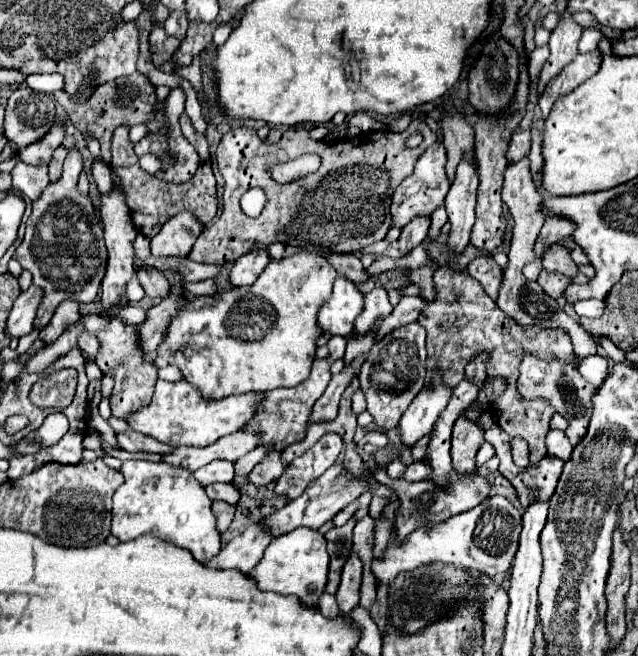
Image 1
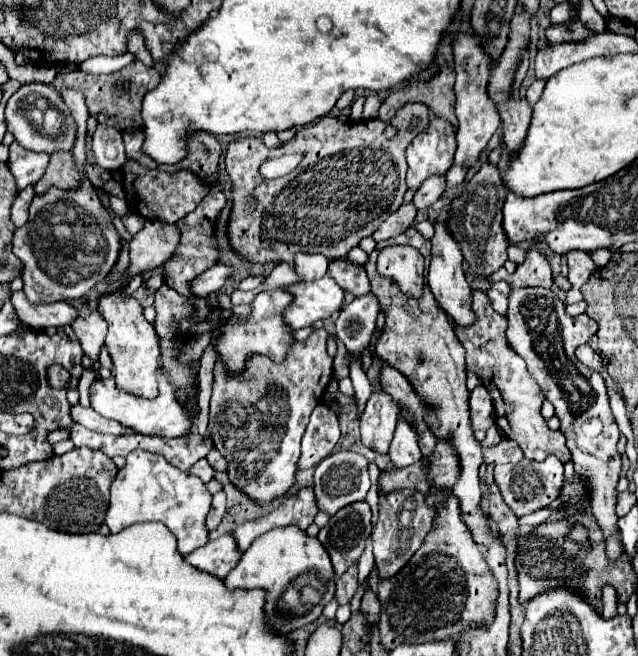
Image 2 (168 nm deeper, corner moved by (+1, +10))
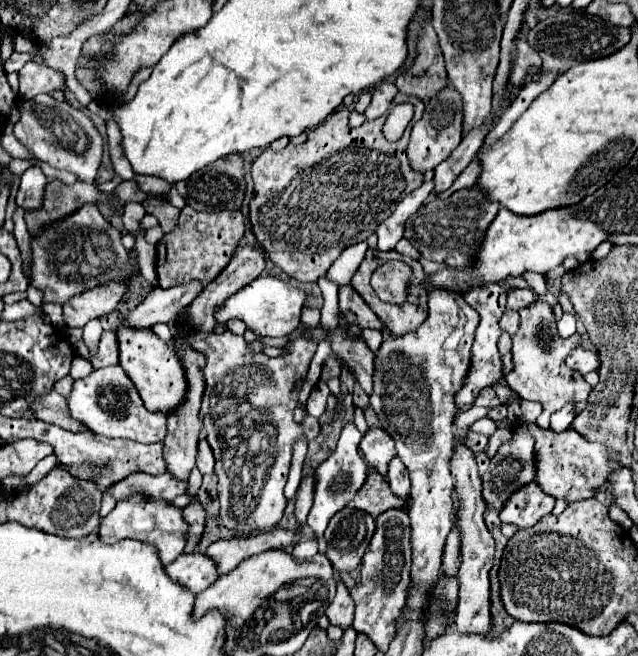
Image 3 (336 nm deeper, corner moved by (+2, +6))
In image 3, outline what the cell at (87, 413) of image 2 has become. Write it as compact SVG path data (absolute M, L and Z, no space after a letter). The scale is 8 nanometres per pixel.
M54 390L42 394L42 398L36 398L30 404L30 410L34 410L34 418L36 420L48 422L48 424L56 424L56 426L60 426L64 430L70 430L70 432L84 432L86 430L80 422L76 422L68 414L68 408L64 404L64 396L60 396Z

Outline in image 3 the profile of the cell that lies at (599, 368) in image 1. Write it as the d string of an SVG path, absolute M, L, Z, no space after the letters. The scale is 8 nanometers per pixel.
M578 346L568 354L566 364L570 364L572 370L580 370L580 374L588 374L600 366L600 360L598 360L596 352L590 352L590 350L584 350Z

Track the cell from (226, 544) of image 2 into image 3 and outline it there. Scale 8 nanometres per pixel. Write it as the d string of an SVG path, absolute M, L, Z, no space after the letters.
M180 554L172 564L166 566L166 574L192 594L206 590L218 578L216 566L206 554Z

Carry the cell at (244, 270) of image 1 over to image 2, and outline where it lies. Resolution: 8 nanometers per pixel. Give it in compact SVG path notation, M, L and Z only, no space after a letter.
M215 264L215 266L211 266L207 272L203 272L199 278L195 278L195 280L191 282L191 290L193 290L195 296L205 298L207 294L221 290L221 286L223 286L229 278L233 278L233 274L235 274L235 268L233 268L233 266Z

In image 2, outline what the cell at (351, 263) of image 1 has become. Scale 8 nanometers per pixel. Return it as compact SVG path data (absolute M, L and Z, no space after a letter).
M339 258L339 262L329 262L329 274L335 278L335 282L343 288L353 292L355 296L367 294L369 288L369 278L363 270L363 266L347 260L347 258Z

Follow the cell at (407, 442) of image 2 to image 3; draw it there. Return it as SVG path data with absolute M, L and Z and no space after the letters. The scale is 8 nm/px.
M394 458L390 462L390 470L388 470L388 478L390 478L390 488L392 492L402 498L408 500L410 496L410 478L408 478L408 470L406 466L400 462L400 458Z

